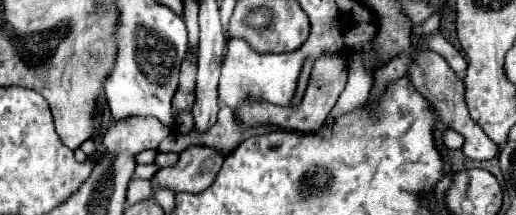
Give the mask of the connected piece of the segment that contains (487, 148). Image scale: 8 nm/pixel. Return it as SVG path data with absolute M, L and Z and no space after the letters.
M422 52L414 64L410 66L408 70L408 78L414 82L416 90L420 94L424 94L426 100L432 102L436 114L440 114L440 120L460 132L464 138L466 138L466 144L462 148L462 152L472 158L472 160L490 160L490 158L496 158L498 156L498 148L496 144L484 134L484 130L470 118L468 114L468 108L466 108L466 100L464 100L464 82L456 76L456 72L448 66L448 62L438 54L438 52Z

